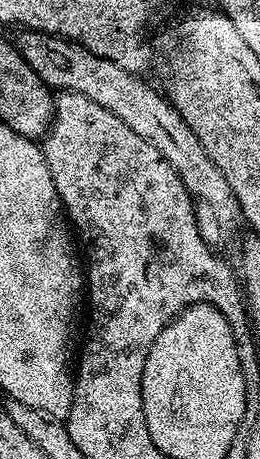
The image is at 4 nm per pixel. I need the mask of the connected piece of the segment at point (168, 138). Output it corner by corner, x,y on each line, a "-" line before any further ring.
23,30
20,33
17,49
19,55
37,72
37,76
52,91
70,92
89,96
101,108
109,108
117,120
125,120
141,140
149,140
169,164
181,176
181,182
191,194
195,203
195,219
199,225
201,236
205,244
216,252
223,252
226,246
240,241
240,226
244,223
243,213
239,207
237,196
229,186
229,180
221,174
221,168
209,160
209,152
201,148
201,140
193,136
193,128
181,120
174,106
158,89
154,90
137,74
130,74
121,64
107,60
89,52
78,42
71,42
67,38
58,38
55,34
43,34
40,30

